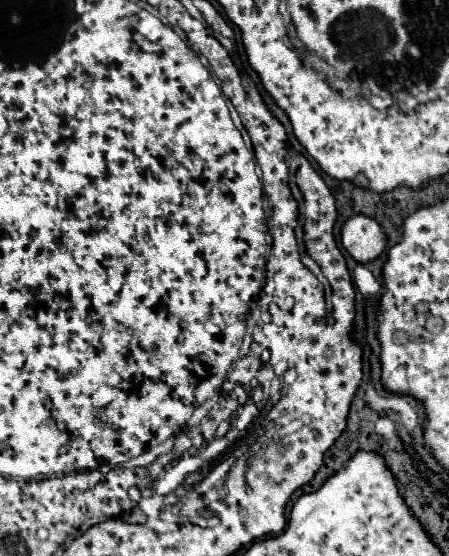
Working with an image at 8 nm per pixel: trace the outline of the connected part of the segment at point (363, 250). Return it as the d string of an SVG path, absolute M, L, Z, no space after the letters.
M354 215L342 229L342 245L358 261L368 263L378 259L386 249L386 233L378 221L366 215Z

